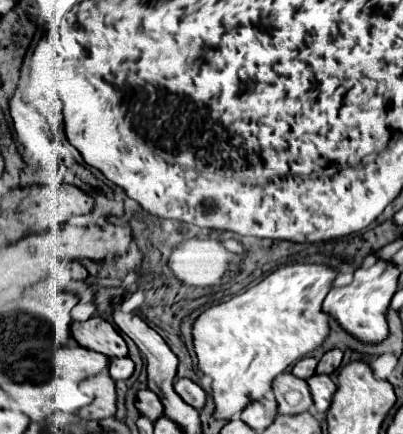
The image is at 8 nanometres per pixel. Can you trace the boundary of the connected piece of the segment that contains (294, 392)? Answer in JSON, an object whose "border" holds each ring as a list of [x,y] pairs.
{"border":[[[282,373],[282,377],[276,377],[272,387],[280,415],[296,415],[308,411],[308,407],[312,405],[312,397],[306,381],[294,377],[292,373]]]}

